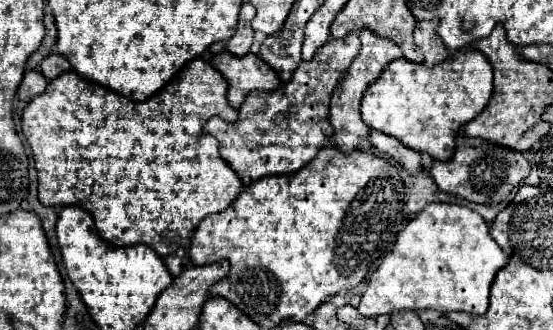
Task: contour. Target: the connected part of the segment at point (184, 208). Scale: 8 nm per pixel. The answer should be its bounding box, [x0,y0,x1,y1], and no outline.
[22,57,244,257]

